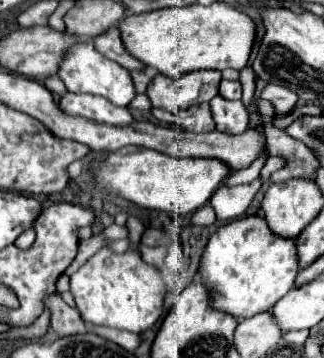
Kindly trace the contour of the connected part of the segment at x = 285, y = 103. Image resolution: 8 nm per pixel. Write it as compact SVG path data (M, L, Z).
M269 84L269 86L263 88L261 100L271 102L273 108L275 108L275 114L279 114L279 116L289 114L297 106L297 96L289 88L275 86L275 84Z

